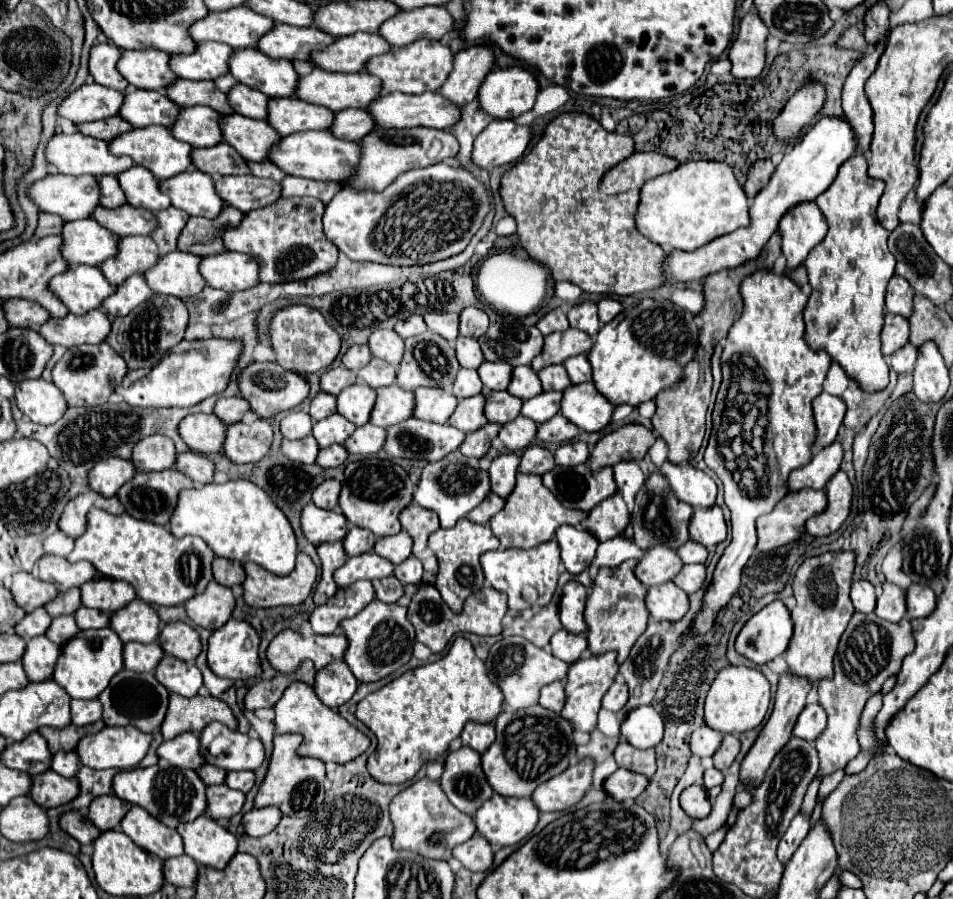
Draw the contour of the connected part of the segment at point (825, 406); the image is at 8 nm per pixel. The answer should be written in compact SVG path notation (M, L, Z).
M822 392L812 404L814 404L814 418L818 428L816 450L820 450L836 440L838 428L842 426L842 420L846 414L846 404L842 398L832 396L828 392Z

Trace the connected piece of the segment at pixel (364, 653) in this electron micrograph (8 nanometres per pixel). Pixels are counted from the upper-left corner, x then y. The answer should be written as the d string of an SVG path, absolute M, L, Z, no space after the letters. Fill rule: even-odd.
M372 600L354 618L342 620L340 626L346 630L348 638L348 650L344 662L348 664L358 682L382 680L410 660L416 636L412 624L406 618L406 612L408 610L400 604L384 604L380 600Z

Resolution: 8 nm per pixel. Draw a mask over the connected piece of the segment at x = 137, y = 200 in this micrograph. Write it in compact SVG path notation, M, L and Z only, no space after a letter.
M134 166L128 172L122 172L118 176L118 182L126 194L128 204L136 208L158 212L170 206L170 198L160 192L160 184L148 168Z

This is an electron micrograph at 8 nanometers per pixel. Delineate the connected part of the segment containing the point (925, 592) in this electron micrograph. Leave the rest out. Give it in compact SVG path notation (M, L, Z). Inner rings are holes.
M912 584L906 590L906 602L908 602L908 616L910 618L926 618L936 608L934 592L922 584Z

